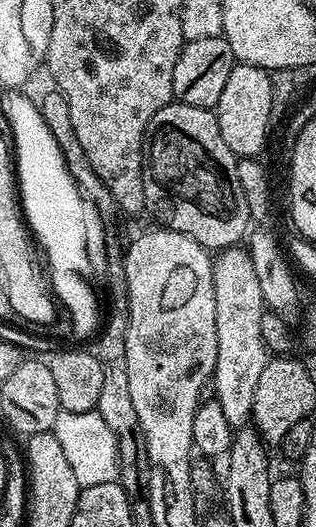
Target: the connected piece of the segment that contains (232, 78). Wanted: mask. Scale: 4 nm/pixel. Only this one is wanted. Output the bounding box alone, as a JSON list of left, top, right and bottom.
[216,64,272,158]

